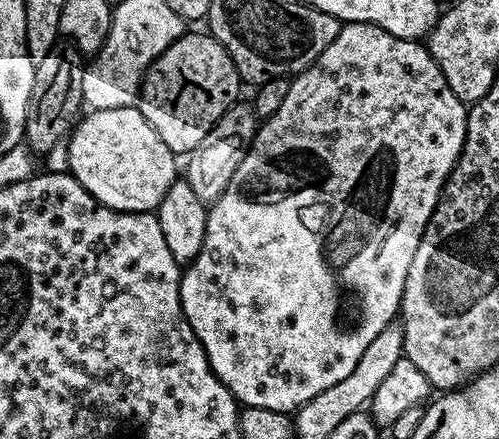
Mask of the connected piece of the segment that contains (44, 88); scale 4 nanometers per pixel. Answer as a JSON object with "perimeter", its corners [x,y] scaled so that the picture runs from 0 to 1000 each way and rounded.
{"perimeter":[[[108,103],[86,132],[72,137],[70,185],[62,185],[62,230],[54,239],[48,323],[82,358],[90,358],[112,326],[124,323],[144,301],[170,235],[166,166],[174,150],[172,137],[152,107],[122,105]]]}

